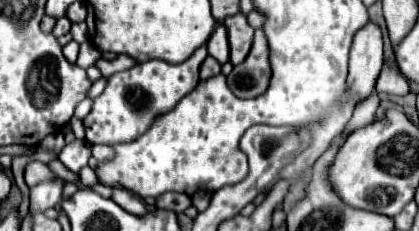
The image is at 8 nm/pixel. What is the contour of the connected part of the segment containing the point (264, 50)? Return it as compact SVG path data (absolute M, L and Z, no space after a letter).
M257 29L247 59L241 65L233 67L233 71L227 75L227 85L237 97L249 99L265 93L265 89L269 87L269 77L269 47L263 31Z

